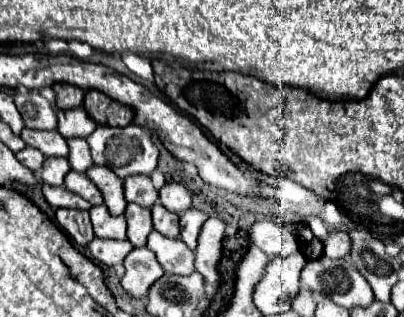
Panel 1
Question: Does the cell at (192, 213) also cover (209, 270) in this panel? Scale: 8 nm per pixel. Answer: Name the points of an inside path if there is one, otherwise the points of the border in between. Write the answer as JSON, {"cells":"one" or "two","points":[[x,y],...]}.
{"cells":"two","points":[[194,251],[197,247],[197,240],[199,237],[199,232],[201,231],[201,226],[203,226],[203,224],[208,220],[208,217]]}

